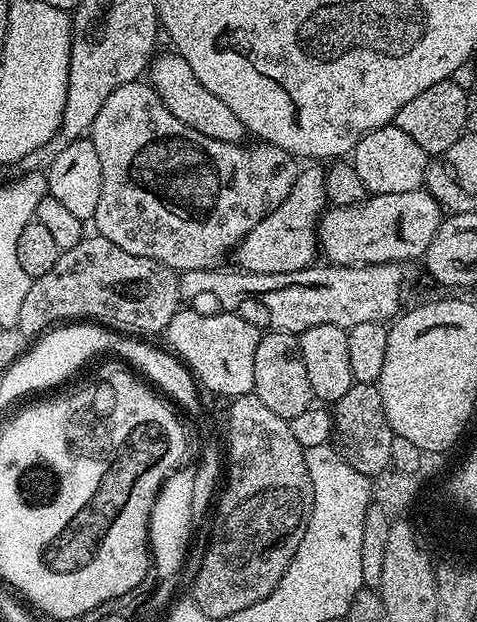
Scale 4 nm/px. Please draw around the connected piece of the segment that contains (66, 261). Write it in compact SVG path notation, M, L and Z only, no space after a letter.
M85 236L73 248L62 251L57 264L53 264L45 276L32 281L21 303L17 330L24 339L35 340L56 324L90 320L124 335L162 335L179 309L181 299L176 271L157 260L133 256L133 252L117 248L113 240Z

